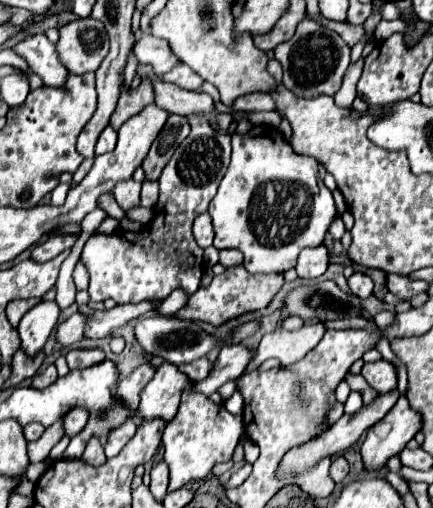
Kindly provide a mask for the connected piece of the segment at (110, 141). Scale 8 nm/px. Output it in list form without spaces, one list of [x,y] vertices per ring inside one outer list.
[[[108,125],[102,133],[100,133],[100,139],[96,143],[96,155],[102,155],[102,153],[108,153],[116,147],[116,131]]]

